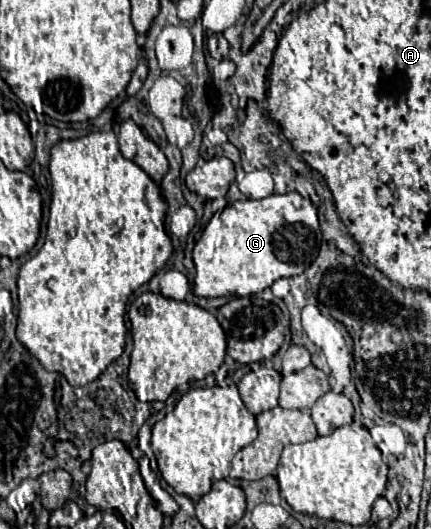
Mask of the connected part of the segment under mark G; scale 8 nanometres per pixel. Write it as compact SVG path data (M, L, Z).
M298 192L228 204L220 214L218 224L208 224L194 246L194 294L206 298L248 296L262 292L278 278L302 274L318 256L322 240L322 232L318 230L316 208Z

